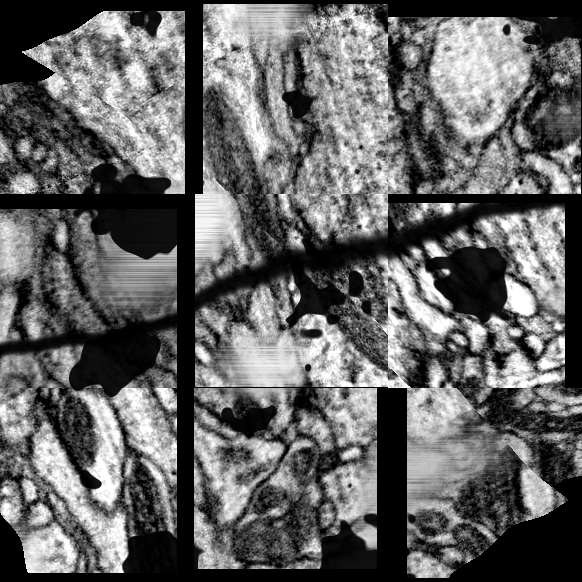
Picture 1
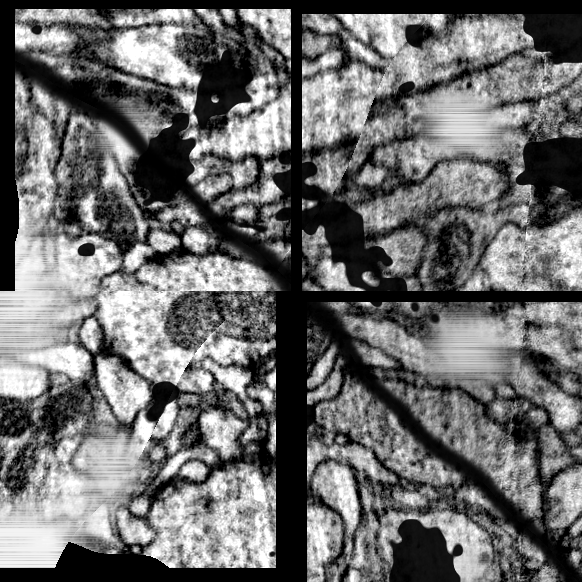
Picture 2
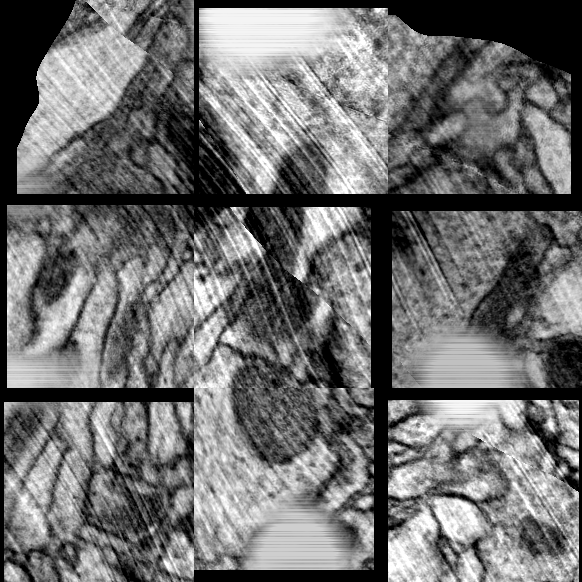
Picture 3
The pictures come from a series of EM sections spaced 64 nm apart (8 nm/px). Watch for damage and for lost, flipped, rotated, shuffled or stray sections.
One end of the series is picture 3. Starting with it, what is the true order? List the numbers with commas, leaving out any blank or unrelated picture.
3, 1, 2

